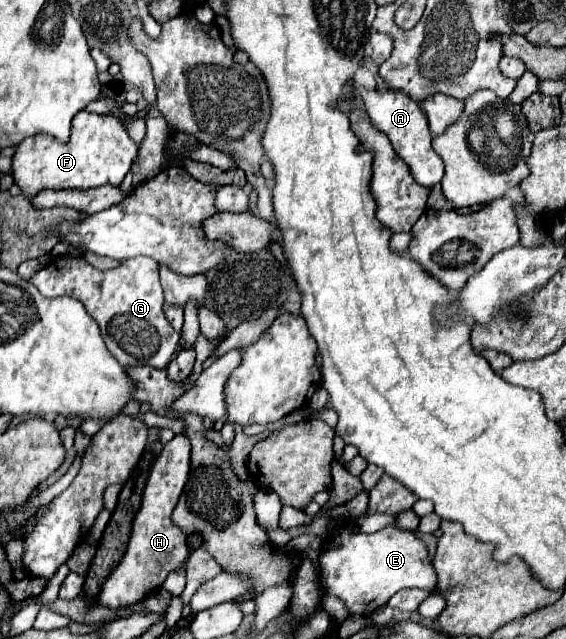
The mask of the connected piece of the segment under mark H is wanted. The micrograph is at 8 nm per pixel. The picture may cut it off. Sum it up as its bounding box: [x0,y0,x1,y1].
[96,434,190,608]

